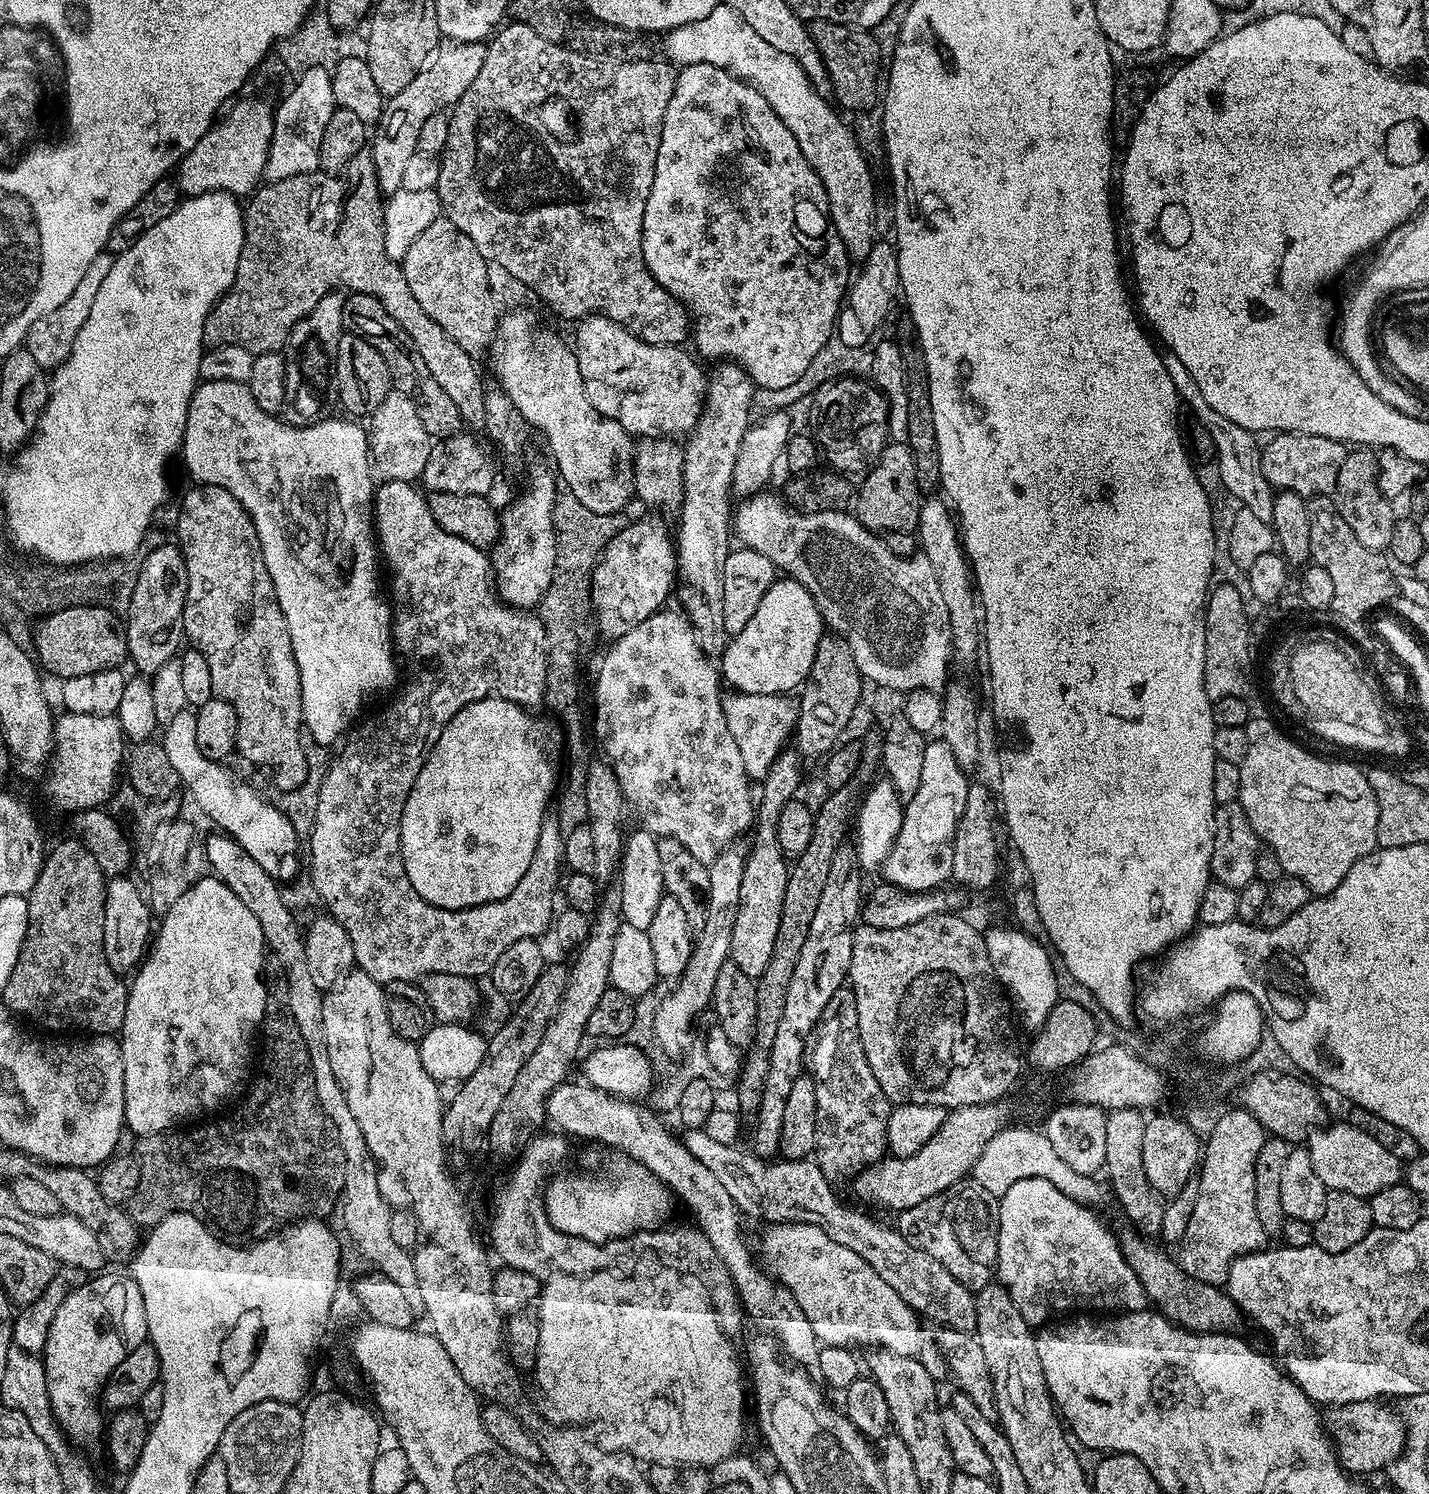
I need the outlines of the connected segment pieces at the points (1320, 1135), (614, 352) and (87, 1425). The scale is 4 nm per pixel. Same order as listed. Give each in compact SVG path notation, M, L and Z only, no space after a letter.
M1351 1122L1329 1123L1308 1137L1306 1147L1310 1162L1314 1162L1314 1172L1322 1178L1325 1188L1331 1191L1371 1198L1379 1191L1401 1183L1402 1161L1391 1148L1382 1146L1382 1142L1370 1138L1370 1134L1355 1128Z
M599 314L585 316L575 328L574 351L578 370L582 374L584 392L598 414L602 414L607 420L618 422L636 438L687 437L704 407L706 372L683 352L683 347L675 344L651 344L640 340L635 331L622 324L615 324L610 318Z
M104 1270L93 1275L82 1286L75 1288L66 1298L66 1302L62 1302L62 1306L58 1306L58 1314L54 1314L54 1323L50 1326L50 1334L46 1334L46 1346L42 1353L46 1370L46 1390L50 1394L54 1418L69 1440L84 1450L89 1450L88 1448L95 1444L97 1447L106 1431L105 1417L100 1417L104 1383L120 1365L122 1358L126 1358L139 1344L148 1340L142 1294L131 1275L119 1276L116 1272L119 1271Z

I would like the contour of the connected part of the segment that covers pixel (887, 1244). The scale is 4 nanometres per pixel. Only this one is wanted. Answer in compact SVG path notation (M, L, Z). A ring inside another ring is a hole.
M689 1128L683 1134L685 1136L682 1136L682 1142L686 1146L686 1150L690 1150L690 1154L694 1154L694 1158L698 1158L698 1162L702 1162L702 1166L706 1166L706 1170L711 1170L714 1178L718 1178L718 1182L722 1182L722 1186L726 1186L726 1194L730 1194L730 1198L734 1198L736 1207L741 1213L761 1212L768 1222L791 1222L818 1226L823 1232L830 1234L830 1238L834 1238L834 1242L846 1246L846 1250L854 1250L854 1254L858 1254L858 1258L862 1258L862 1262L874 1266L874 1274L878 1274L878 1278L883 1278L886 1286L894 1286L897 1294L916 1311L917 1316L933 1325L953 1328L959 1332L972 1332L975 1329L976 1297L974 1293L966 1286L962 1286L962 1282L958 1282L958 1278L954 1278L954 1274L950 1274L950 1270L946 1270L946 1266L942 1266L942 1262L930 1258L930 1254L915 1248L895 1227L887 1228L886 1225L879 1224L874 1217L867 1216L866 1213L859 1212L858 1209L851 1208L848 1204L843 1204L836 1197L835 1190L832 1189L835 1188L833 1181L826 1179L820 1167L811 1159L781 1159L780 1164L772 1164L776 1162L765 1162L763 1159L754 1158L751 1151L743 1152L736 1144L723 1144L715 1138L710 1138L710 1134L706 1134L703 1128Z

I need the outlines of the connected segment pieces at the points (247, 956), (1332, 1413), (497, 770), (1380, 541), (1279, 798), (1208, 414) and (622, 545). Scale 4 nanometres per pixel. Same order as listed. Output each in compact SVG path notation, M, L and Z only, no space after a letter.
M208 874L205 880L197 879L196 884L191 885L169 912L162 916L140 967L131 977L126 1002L126 1018L118 1033L124 1067L124 1122L127 1131L133 1132L133 1137L167 1132L173 1126L183 1125L180 1123L187 1116L211 1117L208 1115L211 1114L212 1108L224 1108L228 1100L235 1098L236 1091L244 1080L244 1060L252 1056L252 1028L261 1027L262 1015L266 1010L268 986L264 982L265 955L266 945L262 926L258 926L258 918L254 918L254 914L250 914L250 906L246 906L246 902L242 902L242 898L238 898L238 894L234 894L234 890L230 890L222 881L217 880L215 875Z
M1380 1400L1350 1402L1329 1407L1323 1413L1322 1423L1336 1449L1336 1458L1349 1473L1387 1469L1389 1464L1404 1453L1406 1439L1404 1417L1388 1404L1391 1403Z
M488 696L478 702L470 702L442 730L438 742L434 742L432 753L428 756L428 761L422 766L410 794L406 798L406 806L402 810L402 822L400 823L400 853L402 862L406 866L406 878L410 878L410 886L439 908L451 908L453 910L476 910L485 904L495 900L507 900L508 895L522 882L522 874L530 866L530 858L534 858L534 850L538 846L538 834L542 830L546 817L549 815L548 803L554 800L554 793L558 788L558 768L552 765L550 757L544 753L542 745L536 741L536 735L540 728L532 721L533 713L527 708L503 700L497 696Z
M1360 446L1349 451L1342 462L1342 470L1338 470L1338 482L1334 493L1334 511L1344 517L1346 526L1354 530L1354 538L1362 542L1373 554L1383 553L1390 546L1392 527L1397 517L1392 516L1393 505L1382 495L1376 485L1376 457L1375 451Z
M1253 715L1248 723L1244 725L1244 760L1240 765L1240 799L1238 803L1242 810L1246 810L1246 818L1250 826L1256 831L1265 845L1272 847L1272 852L1276 855L1276 860L1280 863L1281 873L1284 876L1292 876L1295 880L1300 880L1307 886L1309 893L1313 897L1330 894L1346 878L1350 866L1362 858L1366 858L1370 853L1375 852L1378 845L1376 835L1378 834L1378 802L1374 798L1374 790L1370 790L1370 782L1363 771L1359 772L1352 764L1347 764L1344 760L1323 760L1320 756L1315 756L1312 752L1307 752L1300 744L1295 744L1286 733L1280 732L1280 728L1272 720L1267 720L1264 716Z
M1165 351L1163 358L1166 374L1170 374L1170 382L1174 382L1174 390L1180 396L1181 401L1191 406L1190 411L1198 417L1202 426L1206 426L1206 430L1210 430L1210 438L1214 438L1216 472L1221 482L1224 483L1225 490L1253 516L1249 516L1253 521L1271 525L1274 518L1274 489L1272 484L1266 482L1262 474L1260 465L1262 448L1259 443L1256 445L1257 437L1234 422L1230 422L1230 418L1222 418L1222 414L1218 414L1218 410L1214 410L1214 406L1210 406L1210 402L1202 398L1202 390L1198 390L1198 382L1190 378L1190 370L1186 370L1186 366L1182 366L1182 362L1176 360L1175 354Z
M636 520L633 524L626 525L605 545L592 569L590 580L600 580L600 588L590 588L590 600L600 600L597 612L604 612L604 616L620 616L620 620L608 620L608 628L612 628L612 638L626 634L626 630L638 626L638 622L646 622L646 618L667 605L664 603L671 592L673 595L674 585L678 580L674 540L670 530L668 534L667 526L660 520Z

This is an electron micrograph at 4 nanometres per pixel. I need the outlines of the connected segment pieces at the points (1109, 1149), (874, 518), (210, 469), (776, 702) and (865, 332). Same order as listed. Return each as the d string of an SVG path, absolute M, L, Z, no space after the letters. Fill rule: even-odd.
M1117 1108L1107 1113L1106 1154L1103 1171L1108 1172L1110 1192L1116 1195L1125 1214L1137 1233L1148 1238L1159 1237L1165 1201L1152 1191L1146 1178L1146 1166L1142 1166L1142 1137L1146 1135L1145 1117L1135 1108Z
M904 442L884 445L876 465L859 481L854 496L854 515L869 532L887 534L915 529L920 517L922 495L916 485L916 456ZM856 508L856 509L855 509Z
M205 380L196 385L194 394L190 398L182 449L182 460L184 456L184 464L188 467L189 474L193 476L193 481L210 486L222 486L222 490L230 490L230 494L234 494L236 501L248 511L248 516L254 522L262 558L266 562L266 570L270 570L270 582L274 582L278 606L282 606L282 614L286 618L286 630L290 630L290 646L294 646L294 662L298 662L298 674L302 686L303 727L311 728L313 738L320 744L332 744L340 735L343 737L357 723L356 715L359 714L360 708L366 707L375 696L380 696L395 686L396 664L398 665L392 646L390 604L385 597L383 600L382 597L376 596L376 591L380 588L380 576L376 573L378 537L374 531L374 483L372 484L374 469L370 463L368 434L361 425L360 428L356 425L359 423L355 419L343 419L321 418L311 426L297 426L285 422L279 415L262 410L254 402L254 394L250 394L247 384Z
M735 690L723 697L726 726L730 726L730 734L734 734L734 742L738 742L738 750L742 754L744 775L749 781L763 781L770 766L785 751L784 744L793 739L796 731L799 703L791 695L771 696L770 694L746 694Z
M883 238L877 239L872 245L864 268L855 273L850 287L840 306L840 315L836 318L835 335L840 336L847 346L863 348L867 340L880 328L880 323L888 316L892 303L898 300L900 292L900 275L898 274L898 258L895 243L888 244Z

